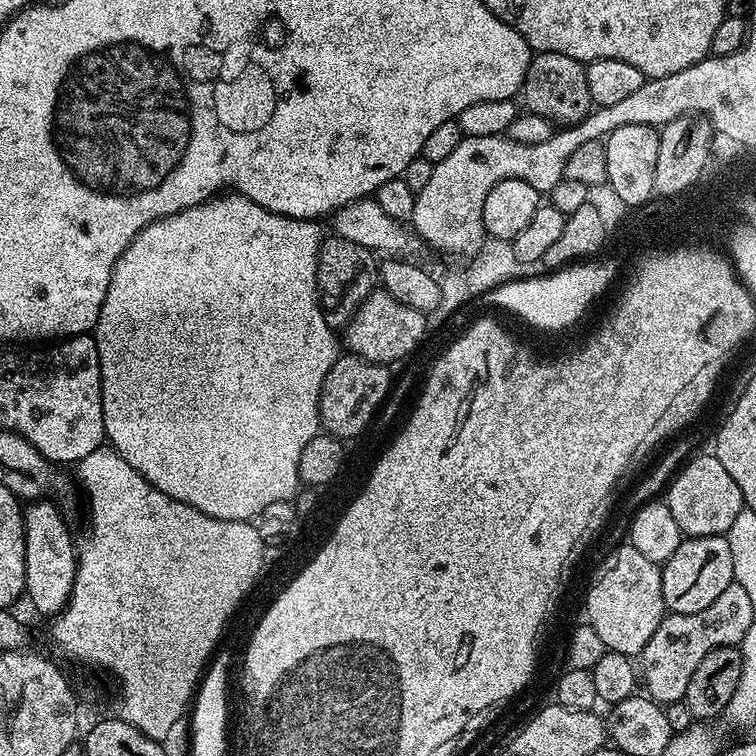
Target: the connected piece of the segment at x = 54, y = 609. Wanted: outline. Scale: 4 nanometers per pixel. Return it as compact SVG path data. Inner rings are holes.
M41 498L31 501L23 509L24 514L24 591L29 600L42 615L55 618L68 604L68 595L74 588L78 544L72 541L72 532L64 516L55 508L55 503Z

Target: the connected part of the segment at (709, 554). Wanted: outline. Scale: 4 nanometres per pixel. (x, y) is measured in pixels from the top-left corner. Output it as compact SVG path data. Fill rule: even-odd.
M727 535L722 536L689 536L684 538L668 561L662 564L660 577L662 578L662 598L668 612L678 614L698 614L698 610L706 610L726 586L734 583L734 558L730 558L730 542Z

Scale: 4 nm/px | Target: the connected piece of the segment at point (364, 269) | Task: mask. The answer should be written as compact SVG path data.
M332 234L321 243L316 287L320 289L326 322L333 330L343 329L352 321L360 304L378 288L378 256L358 242L346 242L346 238Z

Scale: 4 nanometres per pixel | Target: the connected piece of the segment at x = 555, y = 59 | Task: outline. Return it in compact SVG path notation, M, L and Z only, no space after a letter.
M537 52L528 64L522 97L529 112L552 121L556 126L571 126L582 122L593 111L590 86L586 86L586 67L581 61L566 58L566 54Z

